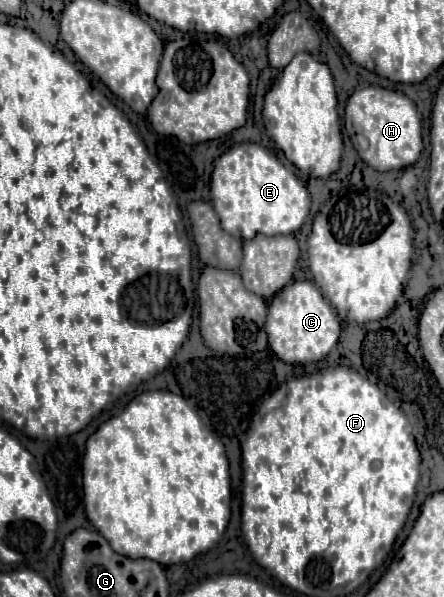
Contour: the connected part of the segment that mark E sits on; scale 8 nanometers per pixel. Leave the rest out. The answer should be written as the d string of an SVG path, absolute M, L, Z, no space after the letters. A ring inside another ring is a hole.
M236 144L224 152L214 162L210 192L220 226L238 240L250 240L256 234L296 234L310 214L310 194L304 182L260 144Z

